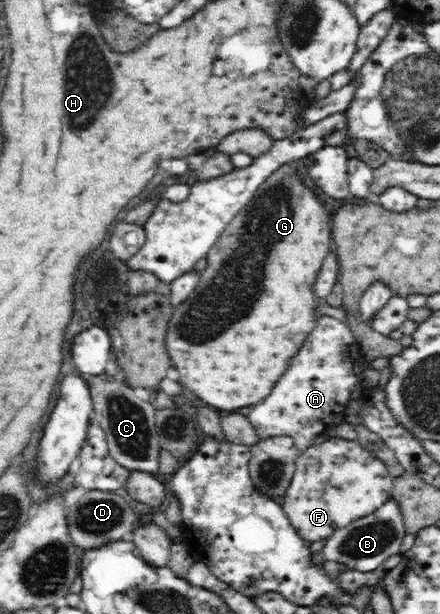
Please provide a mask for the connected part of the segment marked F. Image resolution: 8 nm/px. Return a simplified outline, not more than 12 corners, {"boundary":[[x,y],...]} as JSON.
{"boundary":[[357,440],[300,452],[282,509],[313,543],[391,498]]}

